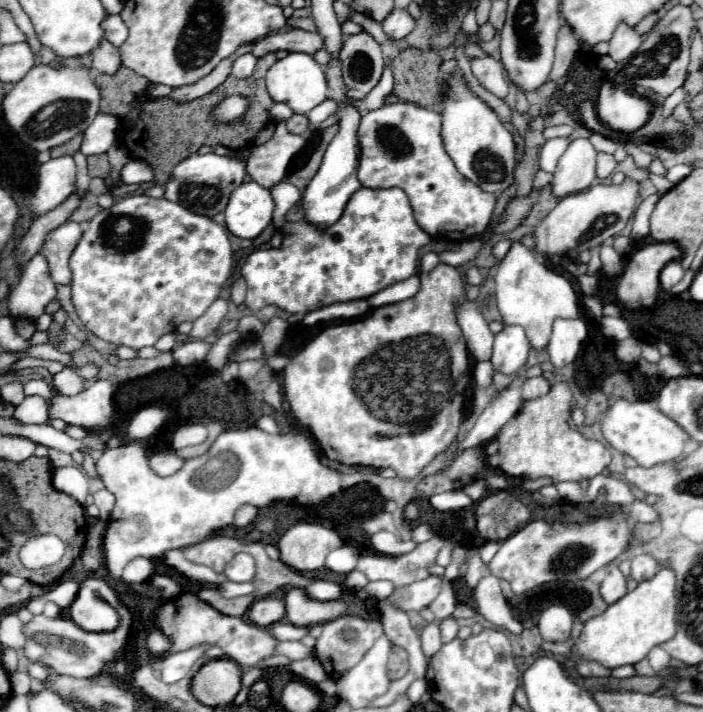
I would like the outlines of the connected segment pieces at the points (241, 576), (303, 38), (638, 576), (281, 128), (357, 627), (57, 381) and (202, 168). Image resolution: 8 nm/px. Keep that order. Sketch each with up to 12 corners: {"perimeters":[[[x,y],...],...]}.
{"perimeters":[[[247,553],[235,555],[223,569],[225,579],[249,583],[255,561]],[[285,29],[255,41],[253,55],[271,51],[317,53],[319,33]],[[651,555],[631,559],[631,577],[635,581],[651,579],[657,561]],[[279,121],[267,143],[251,149],[247,173],[273,187],[303,145]],[[341,615],[323,625],[315,657],[331,677],[383,635],[379,621]],[[71,367],[53,375],[53,389],[63,395],[77,395],[85,379]],[[217,153],[179,161],[165,199],[215,217],[245,179],[245,161]]]}

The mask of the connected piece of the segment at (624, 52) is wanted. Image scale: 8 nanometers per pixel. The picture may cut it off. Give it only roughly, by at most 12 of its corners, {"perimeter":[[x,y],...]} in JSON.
{"perimeter":[[621,23],[609,41],[613,61],[629,59],[643,43],[635,27]]}

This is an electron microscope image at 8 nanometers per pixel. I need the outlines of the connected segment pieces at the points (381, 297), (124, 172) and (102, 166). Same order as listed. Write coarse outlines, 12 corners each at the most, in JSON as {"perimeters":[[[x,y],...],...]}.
{"perimeters":[[[411,275],[373,297],[371,307],[383,307],[413,297],[419,291],[419,275]],[[129,159],[119,171],[123,183],[153,181],[145,161]],[[89,155],[91,177],[105,179],[111,173],[107,155]]]}

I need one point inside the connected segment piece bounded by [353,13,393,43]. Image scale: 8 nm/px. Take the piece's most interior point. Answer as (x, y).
(372, 27)

